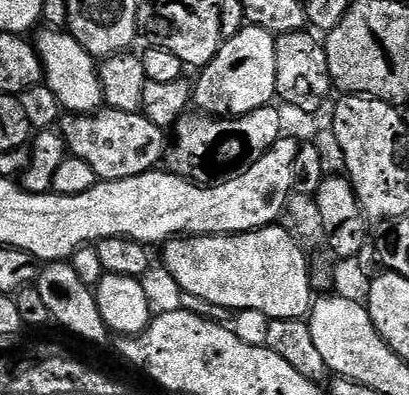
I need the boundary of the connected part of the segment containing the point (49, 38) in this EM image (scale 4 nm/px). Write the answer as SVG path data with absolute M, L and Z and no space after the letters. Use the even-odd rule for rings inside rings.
M64 29L43 30L42 34L35 38L35 49L41 57L44 85L49 86L60 109L70 114L92 114L102 109L105 97L97 75L99 66L93 55L87 53L79 40L75 40L73 35Z

